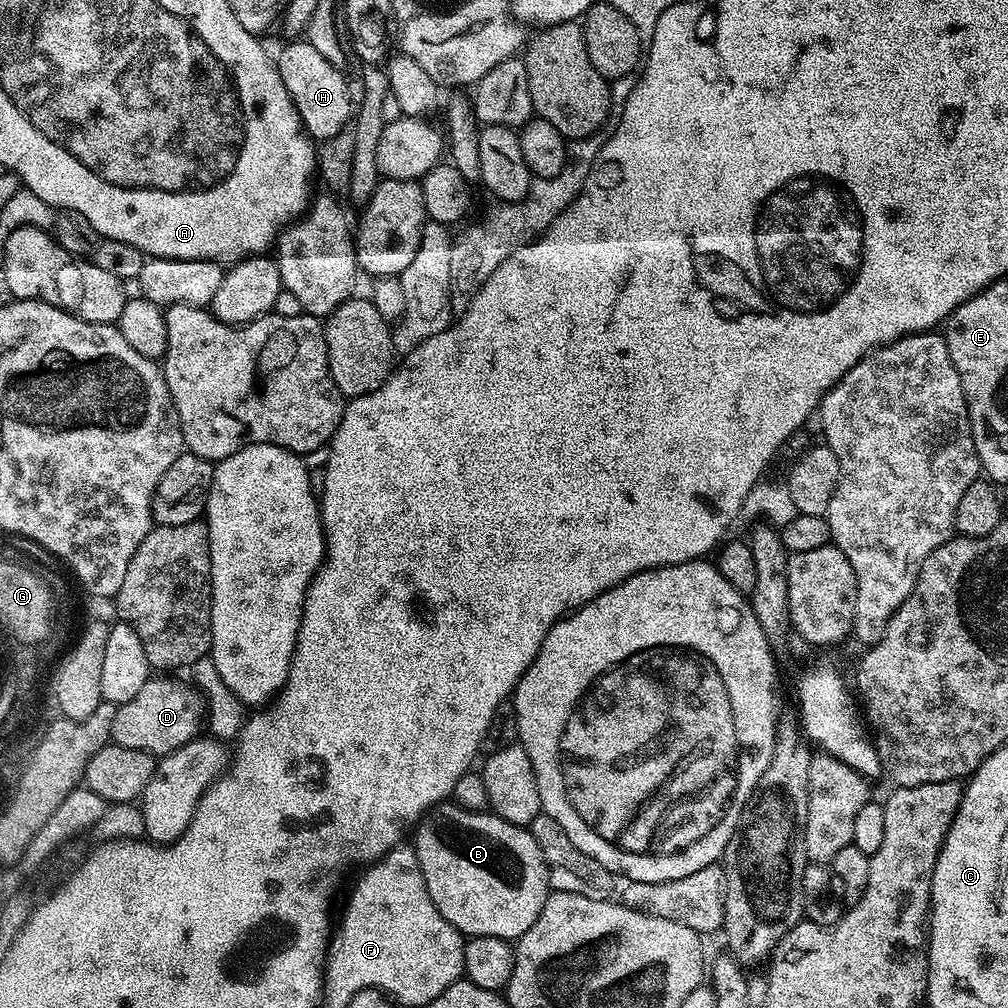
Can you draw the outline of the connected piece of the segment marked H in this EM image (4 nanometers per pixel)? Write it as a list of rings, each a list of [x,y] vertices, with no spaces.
[[[296,38],[275,57],[276,69],[282,74],[282,82],[294,102],[304,124],[304,131],[313,141],[323,142],[334,138],[334,134],[345,131],[354,116],[354,96],[348,93],[345,73],[326,62],[318,50],[307,39]]]

